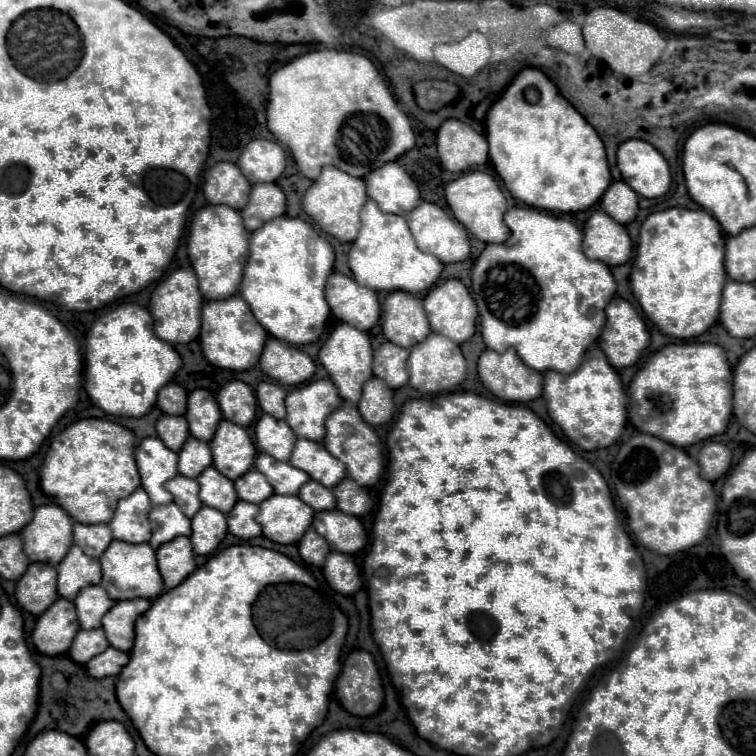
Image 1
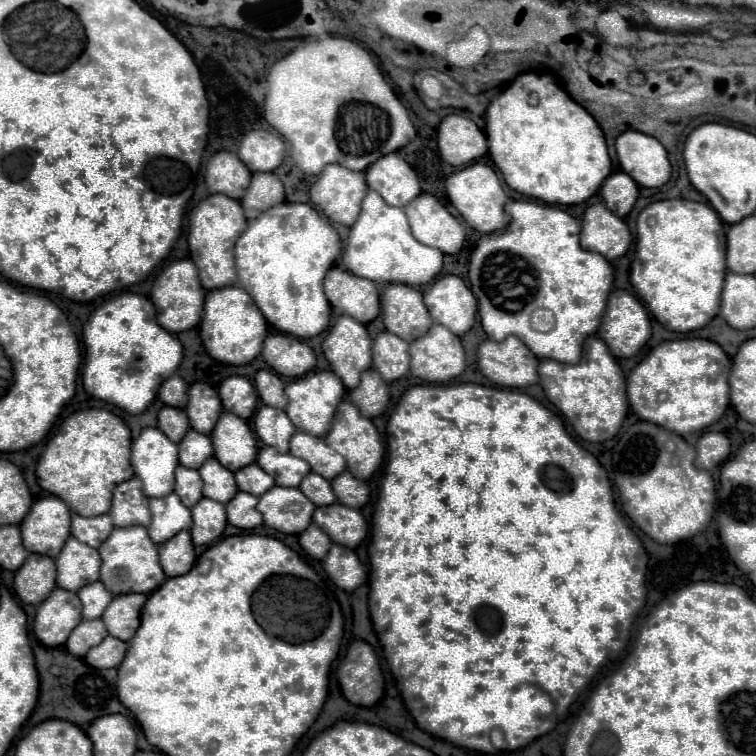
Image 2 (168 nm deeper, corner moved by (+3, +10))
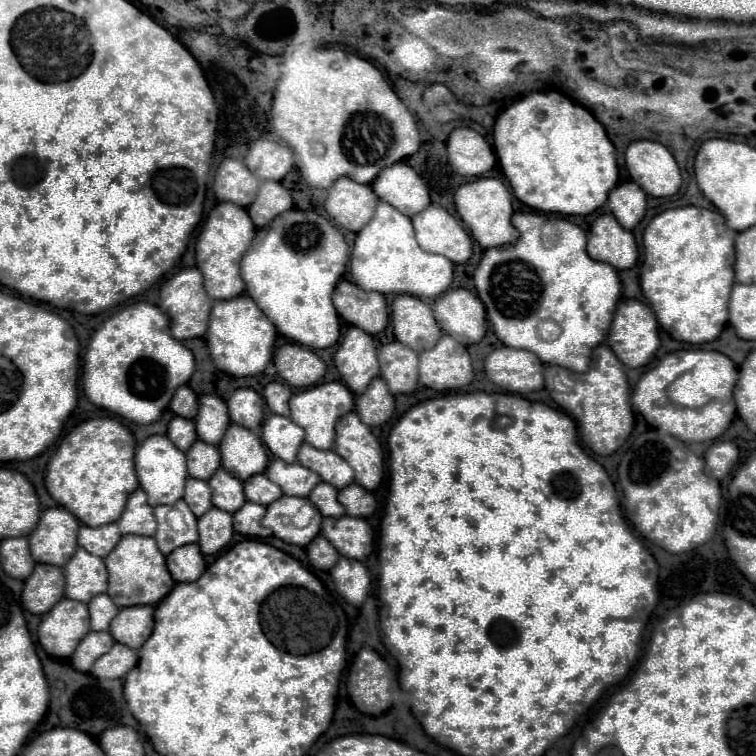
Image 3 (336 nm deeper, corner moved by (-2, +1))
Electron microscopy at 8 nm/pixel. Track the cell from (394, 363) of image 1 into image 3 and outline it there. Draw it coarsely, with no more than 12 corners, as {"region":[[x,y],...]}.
{"region":[[393,340],[379,350],[391,394],[417,386],[417,352]]}

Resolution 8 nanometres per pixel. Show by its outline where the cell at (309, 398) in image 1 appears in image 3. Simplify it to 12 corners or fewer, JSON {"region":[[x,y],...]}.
{"region":[[343,382],[293,394],[293,422],[305,442],[333,448],[337,418],[353,410]]}

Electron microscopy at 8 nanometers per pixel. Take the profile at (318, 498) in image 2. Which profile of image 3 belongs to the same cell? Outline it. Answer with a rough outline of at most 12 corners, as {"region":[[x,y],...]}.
{"region":[[319,482],[309,502],[323,516],[341,518],[337,490]]}

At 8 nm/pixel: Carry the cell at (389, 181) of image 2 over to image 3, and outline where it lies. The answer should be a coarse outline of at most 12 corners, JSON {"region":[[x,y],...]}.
{"region":[[405,162],[381,170],[371,188],[409,218],[431,204]]}

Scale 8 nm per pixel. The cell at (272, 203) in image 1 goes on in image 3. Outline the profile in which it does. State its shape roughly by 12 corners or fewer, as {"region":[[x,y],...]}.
{"region":[[263,182],[247,208],[255,226],[267,226],[293,208],[279,182]]}

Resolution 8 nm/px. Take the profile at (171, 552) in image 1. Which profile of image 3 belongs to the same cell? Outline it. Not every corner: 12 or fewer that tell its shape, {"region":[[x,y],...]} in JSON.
{"region":[[197,544],[167,556],[175,582],[195,582],[205,572]]}

